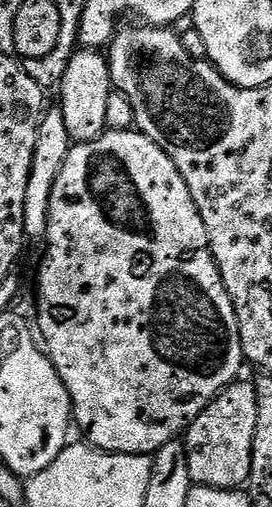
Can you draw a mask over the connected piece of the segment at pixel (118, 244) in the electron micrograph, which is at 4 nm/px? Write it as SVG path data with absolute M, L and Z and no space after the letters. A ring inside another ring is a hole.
M107 131L101 137L94 141L79 141L71 144L68 155L64 159L64 167L60 171L60 175L56 175L56 183L52 191L52 199L50 200L50 215L48 217L48 227L46 228L46 236L44 238L46 244L46 258L42 261L42 270L38 273L38 329L42 332L41 340L44 342L45 348L50 354L50 361L58 369L58 374L62 382L66 384L66 389L70 392L72 402L72 417L82 428L82 433L87 442L96 449L103 449L106 453L123 453L124 455L140 455L141 457L153 455L157 453L160 447L164 447L169 441L181 438L194 420L201 415L217 399L222 392L239 380L238 373L244 366L244 358L242 356L242 340L240 339L240 331L238 330L238 316L234 314L234 304L228 295L228 291L222 282L222 276L218 270L218 265L214 262L214 257L210 253L210 236L204 227L204 219L198 214L196 203L192 199L192 195L188 191L188 183L184 183L184 179L180 175L180 171L172 163L169 155L152 139L148 139L142 133L137 131L127 131L125 133L116 133Z

